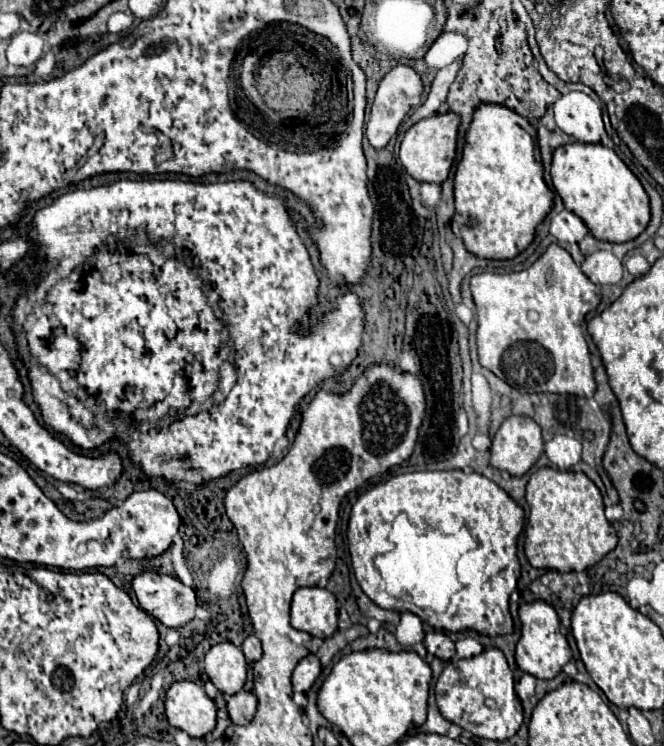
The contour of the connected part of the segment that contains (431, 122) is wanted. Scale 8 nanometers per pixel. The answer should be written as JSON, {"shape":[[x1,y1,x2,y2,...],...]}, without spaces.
{"shape":[[454,112,434,114,428,118,418,120,406,134,400,144,400,162,408,170,410,176,414,176,420,182,436,182,442,184,452,168,452,162,456,158,456,142,458,142,458,128,460,128,460,116]]}

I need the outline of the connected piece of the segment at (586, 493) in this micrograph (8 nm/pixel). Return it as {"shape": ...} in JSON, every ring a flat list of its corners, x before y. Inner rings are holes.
{"shape":[[536,470,526,486,530,516,526,526,526,556,534,568,558,572,582,572,616,548,618,536,604,516,602,494,584,472]]}

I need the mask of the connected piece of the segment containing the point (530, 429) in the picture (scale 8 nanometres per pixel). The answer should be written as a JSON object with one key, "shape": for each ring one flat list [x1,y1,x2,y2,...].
{"shape":[[510,416,492,438,490,464,512,476,524,476,544,452,540,426,528,416]]}

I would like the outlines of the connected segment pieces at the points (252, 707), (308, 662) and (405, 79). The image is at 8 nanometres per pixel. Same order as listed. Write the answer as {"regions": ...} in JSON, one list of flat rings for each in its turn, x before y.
{"regions":[[[240,690,238,694,230,696,228,698,228,714,230,714,230,720,238,726,244,726,244,724,250,724,252,722,252,716,256,714,256,708,258,708,258,700,252,692,246,692,246,690]],[[308,654,304,660,300,660,292,672,294,692,308,692,312,688,312,684,318,680,320,672,322,672,322,666,320,666,320,660,316,654]],[[396,64,382,78,376,98,374,98,374,104,372,104,372,122,368,122,368,126,366,126,366,136,374,148,384,148,388,144,388,140,398,132,402,118,410,112,412,98,420,98,422,92,424,92,422,78,420,78,418,70,410,64]]]}

